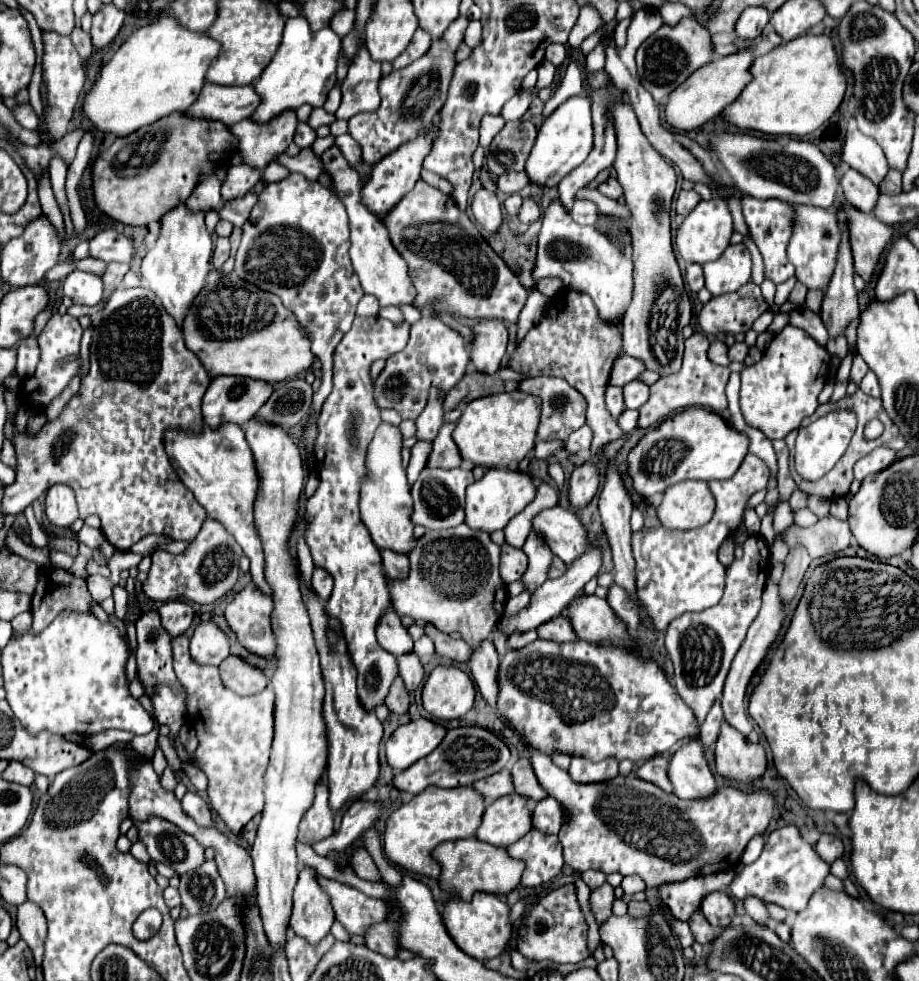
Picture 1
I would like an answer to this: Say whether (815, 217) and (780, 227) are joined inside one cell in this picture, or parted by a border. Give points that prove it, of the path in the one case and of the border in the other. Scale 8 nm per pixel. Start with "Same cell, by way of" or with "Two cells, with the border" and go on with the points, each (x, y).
Two cells, with the border (791, 202), (793, 209), (792, 234), (789, 240), (789, 245), (787, 246), (786, 253), (789, 262), (793, 264), (794, 269), (796, 270), (795, 277)

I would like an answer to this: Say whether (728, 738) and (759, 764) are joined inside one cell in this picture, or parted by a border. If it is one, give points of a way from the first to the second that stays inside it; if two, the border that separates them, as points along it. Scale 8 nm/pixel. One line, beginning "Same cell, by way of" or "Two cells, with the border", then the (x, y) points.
Same cell, by way of (743, 754)

